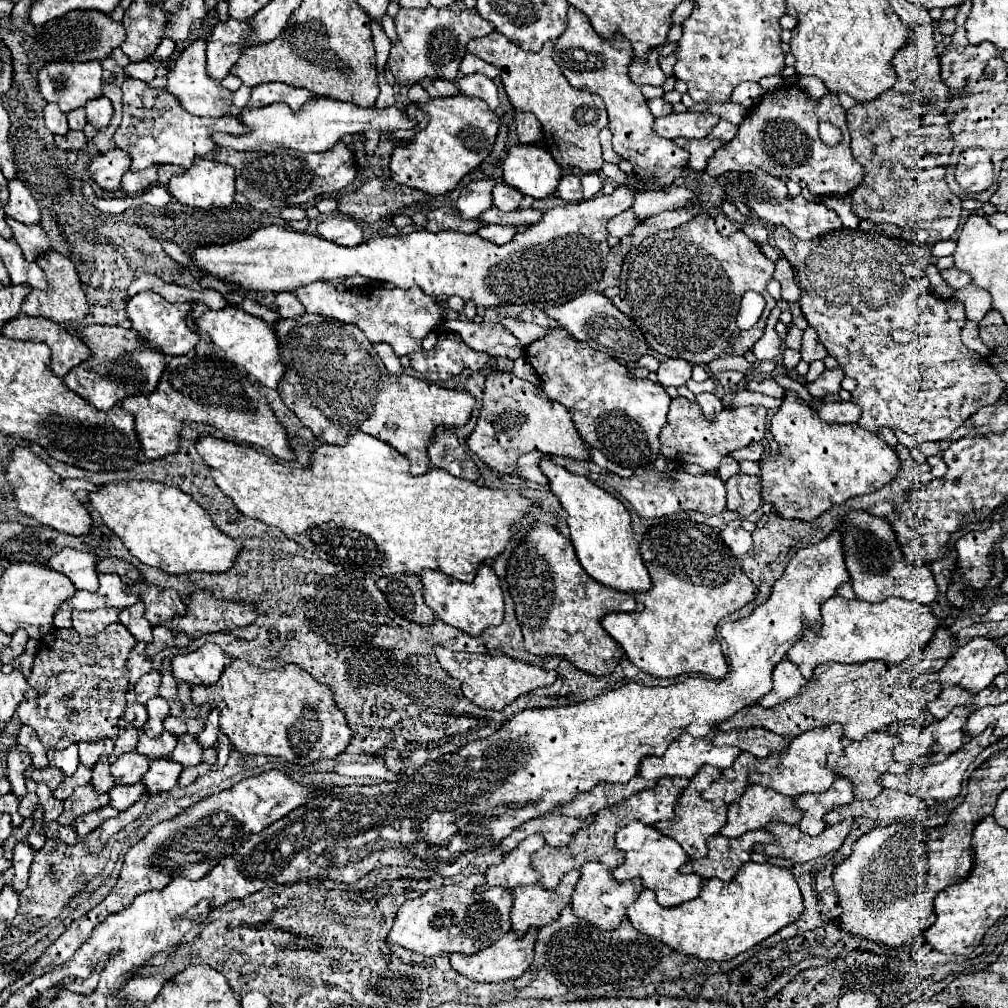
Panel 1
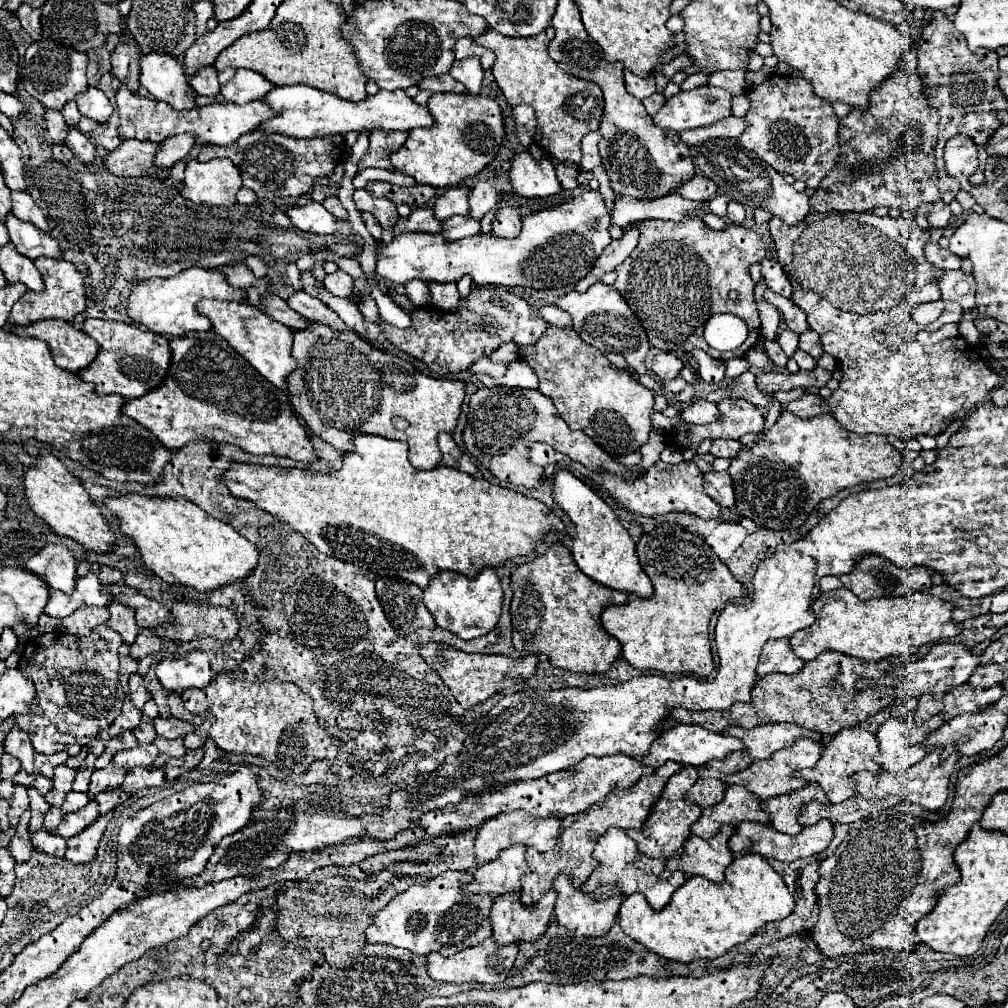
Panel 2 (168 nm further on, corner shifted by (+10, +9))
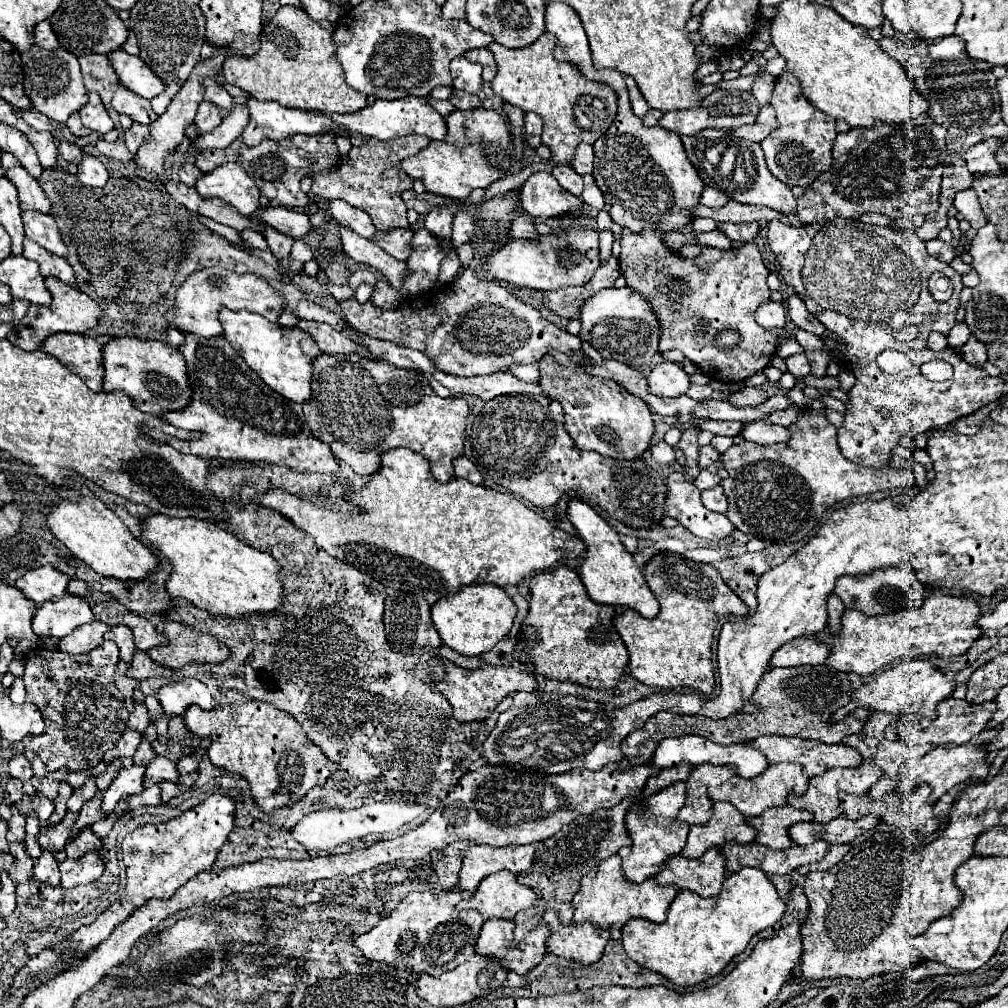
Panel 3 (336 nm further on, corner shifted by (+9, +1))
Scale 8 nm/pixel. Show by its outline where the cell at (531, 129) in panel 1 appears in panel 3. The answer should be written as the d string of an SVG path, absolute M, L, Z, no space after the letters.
M526 113L524 131L526 131L526 143L536 149L540 145L540 133L542 133L542 119L540 119L540 115Z

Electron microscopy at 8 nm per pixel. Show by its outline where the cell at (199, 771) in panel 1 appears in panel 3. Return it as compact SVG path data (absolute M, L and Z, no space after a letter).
M162 781L162 783L160 783L160 791L162 791L162 803L170 803L172 797L180 795L180 789L178 789L176 783L166 783L166 781Z

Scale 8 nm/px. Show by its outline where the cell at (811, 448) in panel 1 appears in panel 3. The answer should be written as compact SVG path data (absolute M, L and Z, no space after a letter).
M802 411L800 421L790 425L790 431L792 437L786 443L756 445L744 441L732 445L732 449L728 449L720 457L724 469L728 471L728 479L720 483L728 497L726 517L736 525L736 529L740 529L746 535L770 543L796 543L802 541L820 523L824 511L834 503L844 501L848 497L860 497L876 491L912 485L912 477L904 468L908 461L904 459L900 461L897 456L892 457L890 467L882 467L882 469L868 469L844 459L836 443L836 427L826 419L824 411Z

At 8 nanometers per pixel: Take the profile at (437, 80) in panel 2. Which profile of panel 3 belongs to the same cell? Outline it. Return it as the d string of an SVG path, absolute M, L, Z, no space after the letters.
M454 91L454 95L450 97L450 103L454 103L456 109L478 109L478 107L482 107L482 101L478 99L478 95L470 95L466 91Z

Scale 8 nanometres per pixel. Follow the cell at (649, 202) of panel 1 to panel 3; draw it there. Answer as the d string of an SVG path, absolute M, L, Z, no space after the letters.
M706 187L704 193L702 193L702 199L700 203L706 205L706 207L720 207L720 205L726 205L730 201L730 197L726 193L722 193L720 189L714 189L714 187Z

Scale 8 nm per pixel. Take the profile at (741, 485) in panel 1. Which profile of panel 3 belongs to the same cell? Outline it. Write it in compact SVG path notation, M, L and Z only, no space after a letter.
M720 485L712 487L712 489L706 489L702 491L702 503L706 509L710 511L716 511L716 513L726 513L726 497L724 497L724 491Z

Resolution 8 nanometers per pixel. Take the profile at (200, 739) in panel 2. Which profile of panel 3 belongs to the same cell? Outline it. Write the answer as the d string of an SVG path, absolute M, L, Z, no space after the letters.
M200 751L192 753L190 757L182 757L182 759L176 763L178 773L180 773L180 775L186 775L186 773L196 771L196 769L198 769L198 761L200 761Z

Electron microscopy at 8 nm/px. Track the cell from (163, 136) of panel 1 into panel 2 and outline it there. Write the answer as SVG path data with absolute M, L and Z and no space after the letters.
M125 85L119 87L117 95L117 111L119 111L119 137L121 139L139 139L139 141L151 141L161 143L167 137L179 135L179 133L193 133L197 147L201 145L231 145L235 143L243 133L253 131L261 121L271 119L275 113L269 109L263 101L251 101L247 105L235 105L235 103L213 103L207 107L195 107L177 111L171 105L155 99L147 99L139 93L129 93Z

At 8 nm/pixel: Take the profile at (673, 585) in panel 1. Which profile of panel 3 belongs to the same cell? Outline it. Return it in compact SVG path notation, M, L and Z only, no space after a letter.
M674 553L656 555L644 567L644 577L652 583L652 591L660 603L658 617L642 619L636 611L628 609L614 619L614 627L630 655L630 675L650 687L692 687L710 695L714 691L714 669L710 661L714 629L726 617L746 617L748 609L744 601L722 581L714 567L686 561Z

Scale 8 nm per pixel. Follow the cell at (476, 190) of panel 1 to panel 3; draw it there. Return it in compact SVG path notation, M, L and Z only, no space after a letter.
M436 207L428 213L426 221L424 221L424 227L440 239L442 247L452 247L450 245L450 235L452 235L452 219L454 219L454 213L448 209L448 207Z

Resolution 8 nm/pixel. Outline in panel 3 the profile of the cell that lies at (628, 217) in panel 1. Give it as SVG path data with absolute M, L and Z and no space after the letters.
M730 201L728 205L720 207L720 209L710 209L704 205L698 205L692 209L692 217L710 217L714 221L730 221L730 223L750 223L750 221L772 221L778 219L784 225L794 225L788 217L784 217L782 213L776 213L774 209L768 207L756 207L756 205L744 205L738 201Z

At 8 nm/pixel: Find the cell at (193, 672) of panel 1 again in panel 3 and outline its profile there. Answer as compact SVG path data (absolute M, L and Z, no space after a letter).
M184 679L174 685L164 685L156 699L160 701L166 715L182 715L188 707L198 705L200 709L216 709L216 703L212 701L212 695L204 683L198 679Z

